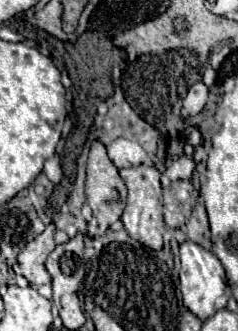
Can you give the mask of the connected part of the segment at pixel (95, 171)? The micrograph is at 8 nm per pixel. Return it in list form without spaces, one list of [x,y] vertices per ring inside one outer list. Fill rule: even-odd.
[[[95,140],[91,144],[91,152],[89,152],[89,162],[87,162],[87,182],[85,182],[85,192],[87,192],[87,202],[93,210],[93,220],[89,222],[89,236],[95,238],[95,236],[103,236],[105,230],[117,222],[123,214],[123,208],[125,208],[125,198],[127,198],[127,188],[125,188],[125,182],[121,180],[119,176],[119,170],[115,168],[115,164],[109,160],[107,156],[107,150],[105,146]]]

